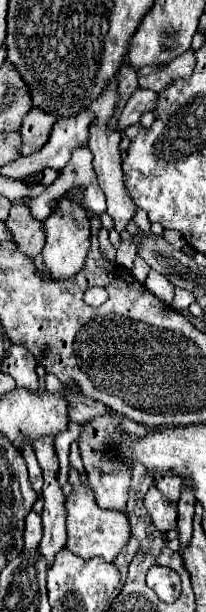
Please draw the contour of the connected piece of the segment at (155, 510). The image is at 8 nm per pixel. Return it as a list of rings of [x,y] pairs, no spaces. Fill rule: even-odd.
[[[156,486],[148,490],[144,504],[146,504],[146,510],[152,516],[154,526],[160,532],[170,532],[170,530],[176,528],[176,514],[178,514],[176,512],[176,504],[166,500],[166,496]]]

